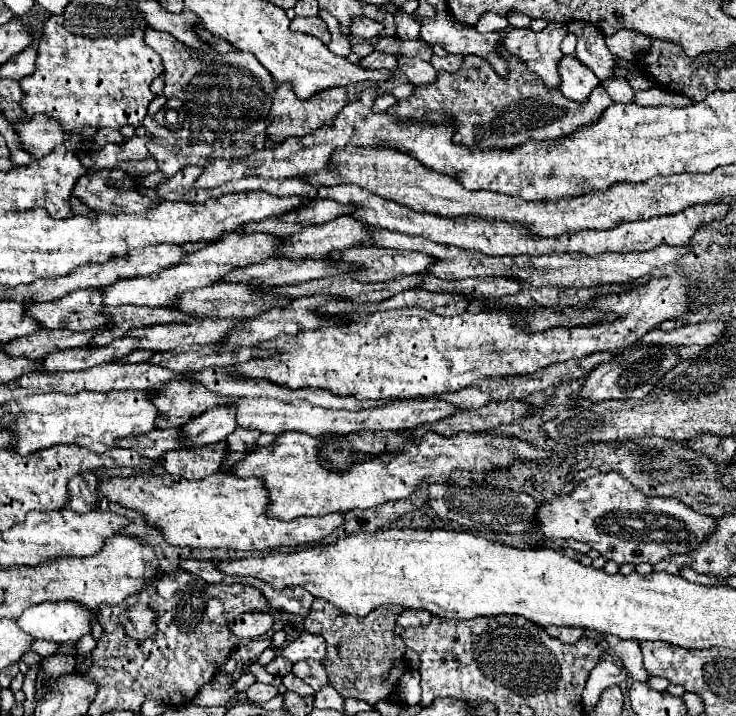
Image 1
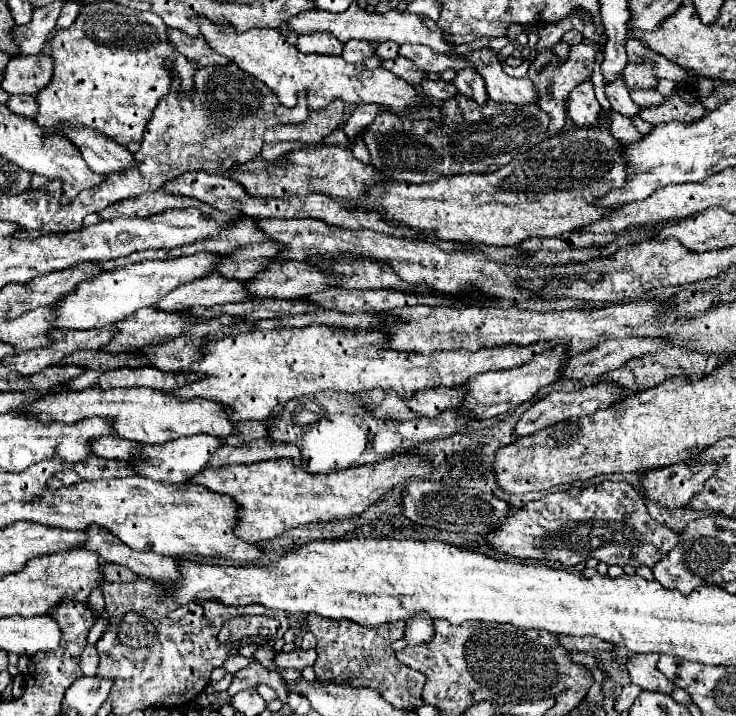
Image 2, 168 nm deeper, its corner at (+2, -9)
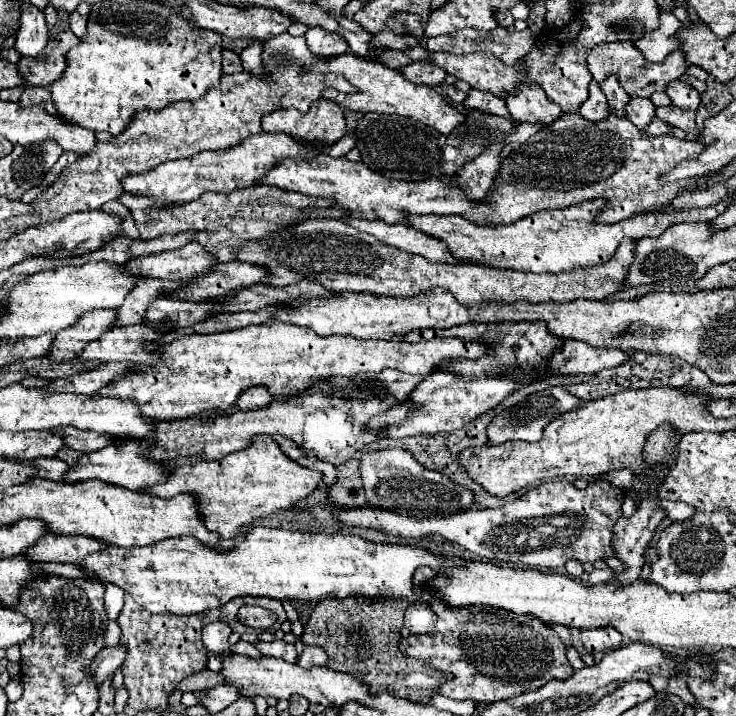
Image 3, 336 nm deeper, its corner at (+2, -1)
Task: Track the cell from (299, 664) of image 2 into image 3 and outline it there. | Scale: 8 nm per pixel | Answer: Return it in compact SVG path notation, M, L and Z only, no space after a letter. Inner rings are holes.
M272 641L272 643L256 643L256 649L262 655L270 655L270 657L284 657L286 655L286 643L284 641Z

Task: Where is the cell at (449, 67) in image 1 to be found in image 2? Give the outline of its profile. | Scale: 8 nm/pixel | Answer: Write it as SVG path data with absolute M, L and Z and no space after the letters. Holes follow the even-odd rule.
M466 67L466 69L460 69L452 81L456 85L456 89L460 93L464 93L466 97L474 97L474 101L478 103L484 103L488 99L486 95L486 85L484 85L484 79L478 71Z

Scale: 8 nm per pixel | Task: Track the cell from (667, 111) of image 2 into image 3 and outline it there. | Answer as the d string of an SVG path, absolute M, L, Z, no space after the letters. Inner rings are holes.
M674 105L668 107L658 107L656 109L656 117L682 129L682 131L694 131L696 127L696 111L688 111L688 109L678 109Z

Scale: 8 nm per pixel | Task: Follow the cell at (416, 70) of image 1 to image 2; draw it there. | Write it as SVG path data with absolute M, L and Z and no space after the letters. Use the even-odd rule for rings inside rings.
M422 79L420 87L422 87L424 95L434 99L434 101L444 101L444 99L450 99L450 97L454 97L458 93L458 89L452 83L442 81L442 79L436 79L436 81L430 81L430 79L424 81Z

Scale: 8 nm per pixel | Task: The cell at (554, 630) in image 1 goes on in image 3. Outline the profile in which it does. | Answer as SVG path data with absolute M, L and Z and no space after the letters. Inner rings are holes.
M613 627L580 631L580 639L588 653L608 653L622 645L622 635Z

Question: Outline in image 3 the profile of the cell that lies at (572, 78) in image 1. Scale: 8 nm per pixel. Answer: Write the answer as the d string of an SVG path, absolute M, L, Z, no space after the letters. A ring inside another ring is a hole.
M596 81L590 83L590 97L588 101L580 107L578 111L584 119L588 121L602 121L610 115L610 109L606 105L606 97L602 97L602 91L600 91L600 85L596 85Z

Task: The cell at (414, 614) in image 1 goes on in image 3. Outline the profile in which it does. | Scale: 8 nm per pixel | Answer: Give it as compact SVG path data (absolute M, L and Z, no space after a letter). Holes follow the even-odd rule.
M410 605L404 615L404 625L410 629L410 633L430 633L436 625L436 613L430 605Z

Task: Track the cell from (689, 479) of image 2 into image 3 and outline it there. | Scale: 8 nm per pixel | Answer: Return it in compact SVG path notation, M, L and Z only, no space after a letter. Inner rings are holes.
M654 485L654 493L650 493L650 497L646 497L642 505L638 505L632 517L622 517L614 525L614 555L622 561L624 571L614 573L612 581L628 585L640 577L642 565L646 563L644 549L648 547L648 541L654 537L658 523L664 519L662 511L658 511L654 505L656 493L658 485Z

